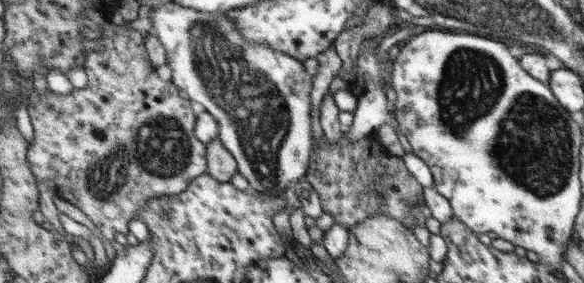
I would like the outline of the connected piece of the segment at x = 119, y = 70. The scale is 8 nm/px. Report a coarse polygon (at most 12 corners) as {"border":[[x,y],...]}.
{"border":[[144,32],[29,92],[28,161],[109,240],[207,170]]}

